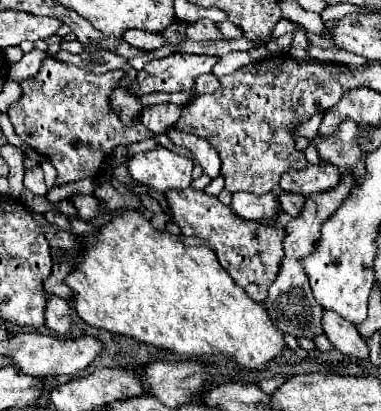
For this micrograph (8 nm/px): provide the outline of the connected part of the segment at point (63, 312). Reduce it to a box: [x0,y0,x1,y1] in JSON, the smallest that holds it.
[45,296,71,334]

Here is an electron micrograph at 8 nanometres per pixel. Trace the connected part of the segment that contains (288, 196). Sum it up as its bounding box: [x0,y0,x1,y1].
[277,190,305,216]

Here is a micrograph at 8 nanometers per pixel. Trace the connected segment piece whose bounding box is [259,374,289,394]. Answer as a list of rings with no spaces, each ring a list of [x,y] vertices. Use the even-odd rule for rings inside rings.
[[[275,376],[275,378],[269,378],[269,380],[261,380],[259,382],[259,388],[263,390],[263,392],[267,392],[267,394],[273,394],[273,392],[277,392],[277,386],[281,386],[283,382],[287,382],[289,380],[289,376]]]

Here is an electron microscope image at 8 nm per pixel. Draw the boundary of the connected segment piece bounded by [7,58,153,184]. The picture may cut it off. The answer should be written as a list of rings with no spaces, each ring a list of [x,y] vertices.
[[[45,58],[39,72],[21,82],[23,94],[9,106],[7,116],[17,136],[55,166],[57,184],[95,178],[101,174],[109,150],[117,144],[141,142],[153,136],[141,120],[135,120],[133,126],[125,126],[109,108],[109,92],[115,90],[123,76],[123,70],[91,74],[73,64]]]

